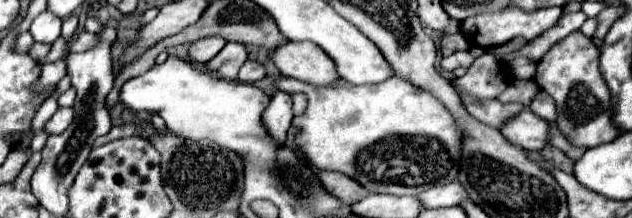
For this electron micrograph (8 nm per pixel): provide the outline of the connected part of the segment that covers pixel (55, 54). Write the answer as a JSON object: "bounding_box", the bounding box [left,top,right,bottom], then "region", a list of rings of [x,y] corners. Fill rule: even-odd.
{"bounding_box":[40,36,70,64],"region":[[[60,36],[54,44],[52,44],[52,50],[50,50],[50,54],[46,56],[46,60],[40,60],[40,64],[44,64],[44,62],[54,62],[54,60],[60,60],[62,56],[64,56],[64,48],[66,48],[66,44],[70,42],[70,38],[64,38],[64,36]]]}

